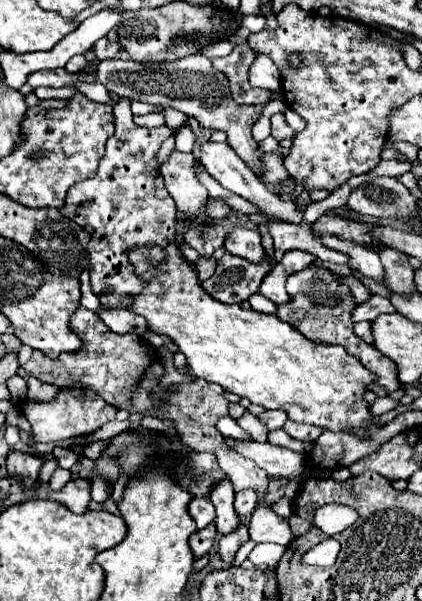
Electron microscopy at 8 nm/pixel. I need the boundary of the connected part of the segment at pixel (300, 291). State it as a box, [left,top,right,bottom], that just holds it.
[278,267,402,397]

